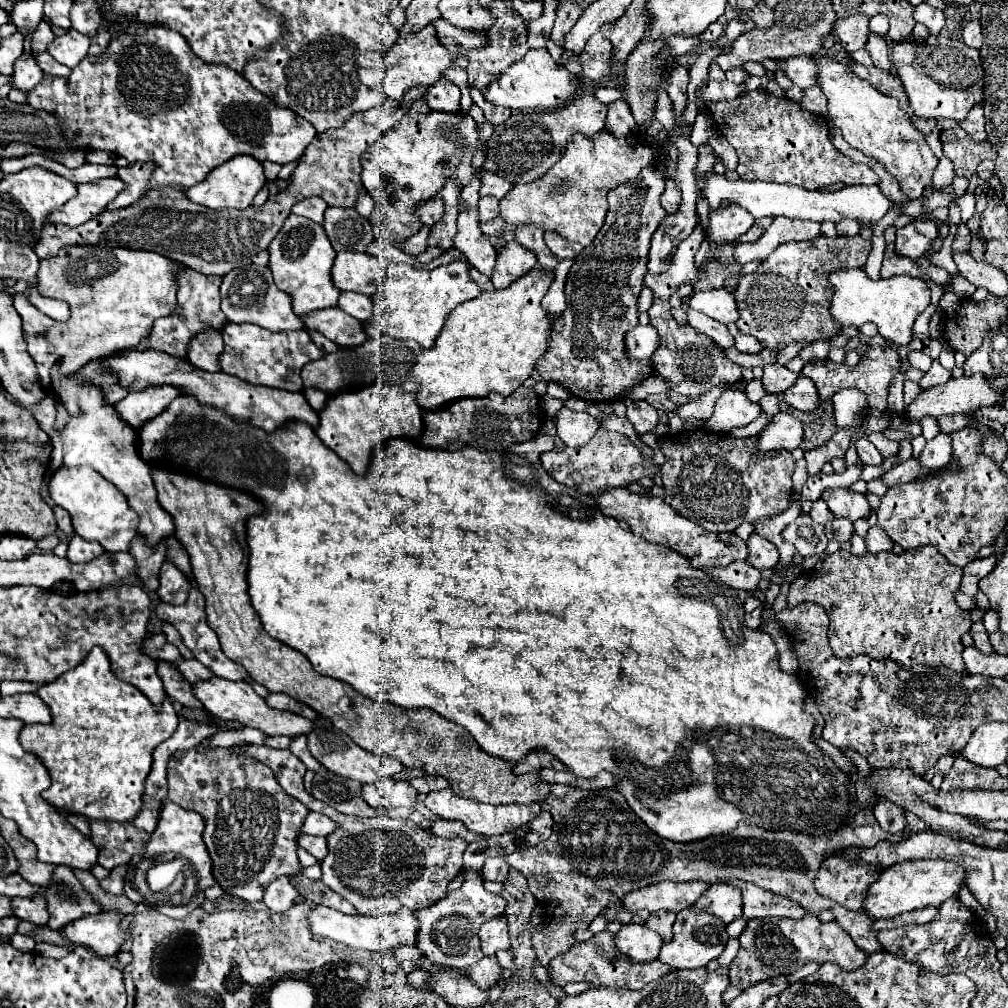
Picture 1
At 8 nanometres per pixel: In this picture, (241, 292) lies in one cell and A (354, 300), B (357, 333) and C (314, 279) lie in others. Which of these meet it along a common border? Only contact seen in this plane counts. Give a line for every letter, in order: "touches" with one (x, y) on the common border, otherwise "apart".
A: apart
B: touches (303, 321)
C: touches (283, 291)

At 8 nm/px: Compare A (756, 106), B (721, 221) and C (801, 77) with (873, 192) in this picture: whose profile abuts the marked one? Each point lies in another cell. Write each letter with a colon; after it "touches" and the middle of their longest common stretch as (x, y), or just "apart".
A: touches (780, 183)
B: touches (745, 209)
C: apart

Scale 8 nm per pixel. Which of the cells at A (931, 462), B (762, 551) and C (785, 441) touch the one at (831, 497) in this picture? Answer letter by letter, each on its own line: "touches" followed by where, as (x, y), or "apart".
A: apart
B: apart
C: apart

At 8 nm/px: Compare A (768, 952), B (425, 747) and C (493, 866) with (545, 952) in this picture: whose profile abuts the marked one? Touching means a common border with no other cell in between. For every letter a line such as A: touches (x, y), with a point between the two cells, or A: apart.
A: touches (851, 936)
B: touches (547, 794)
C: touches (506, 861)

